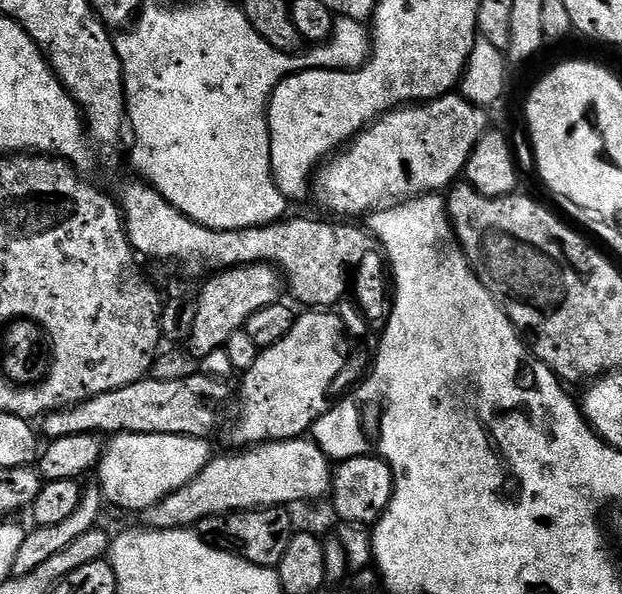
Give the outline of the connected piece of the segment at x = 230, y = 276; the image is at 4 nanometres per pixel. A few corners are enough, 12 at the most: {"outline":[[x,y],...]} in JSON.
{"outline":[[234,265],[196,294],[188,352],[224,350],[282,300],[272,265]]}

